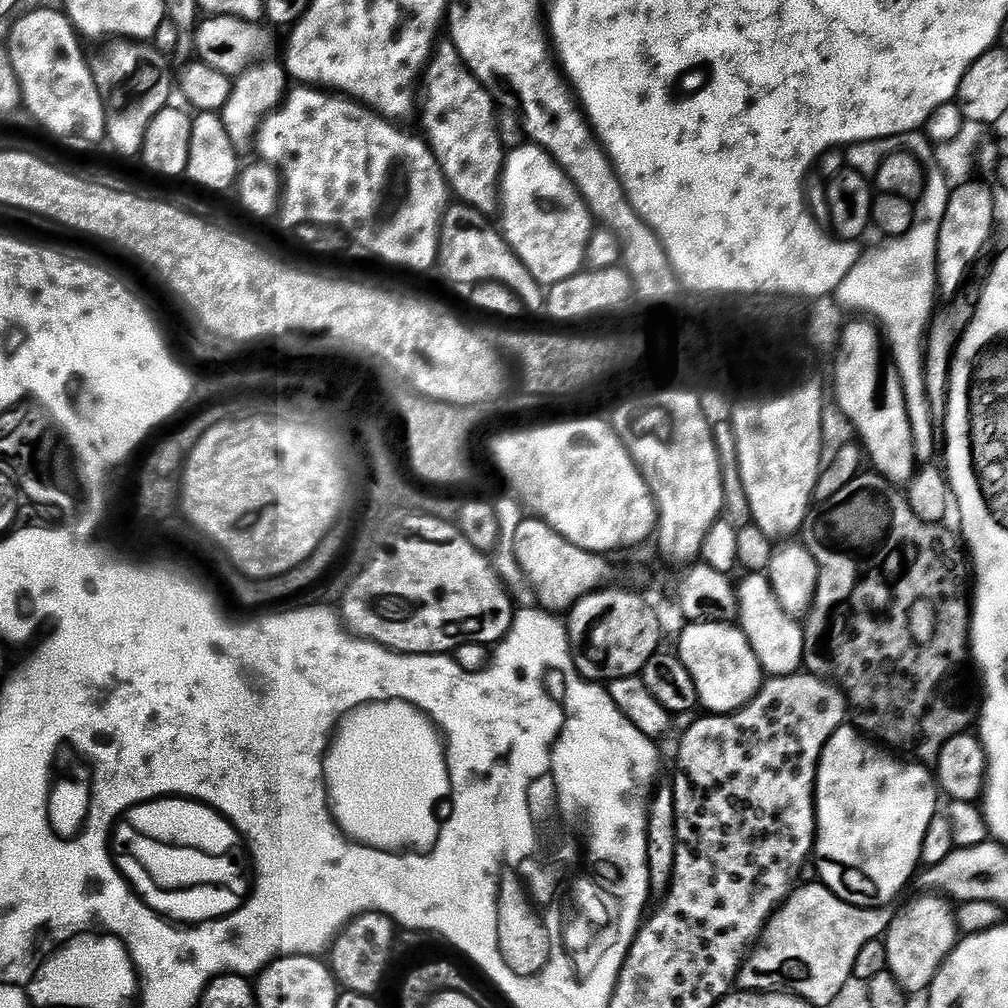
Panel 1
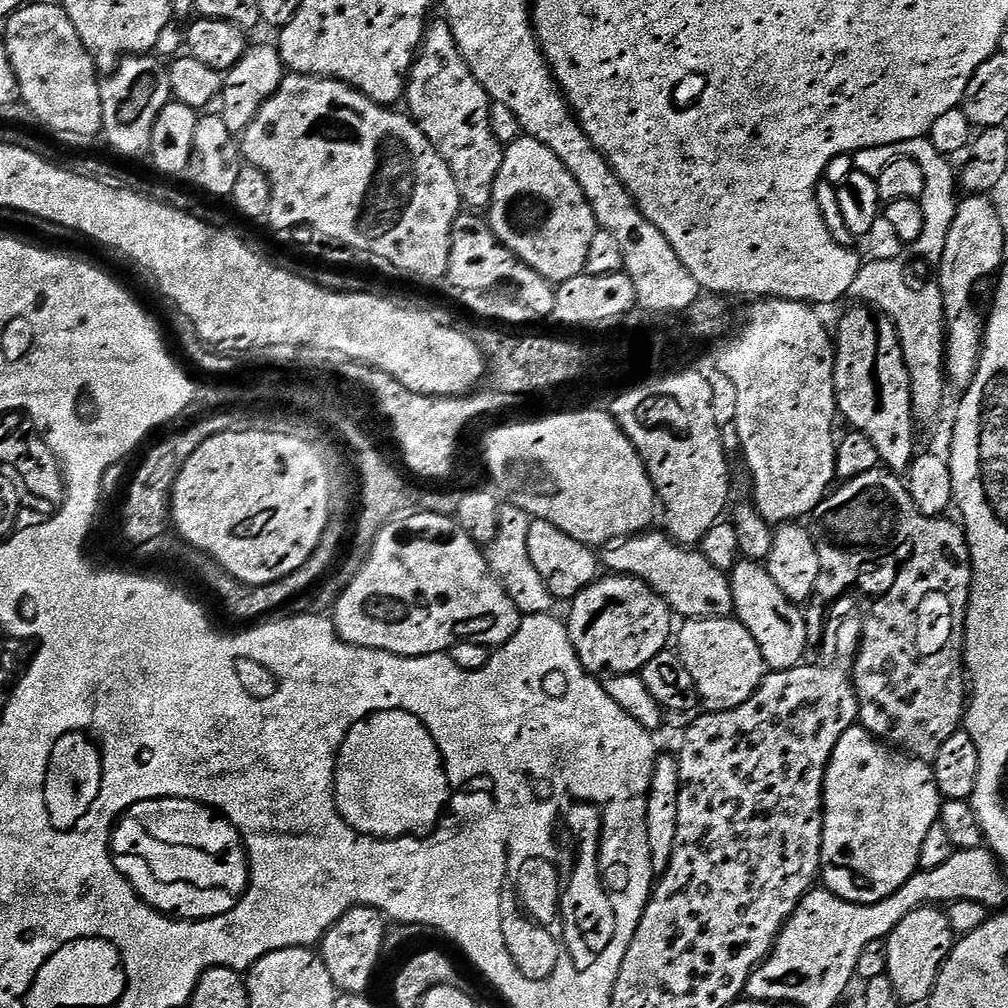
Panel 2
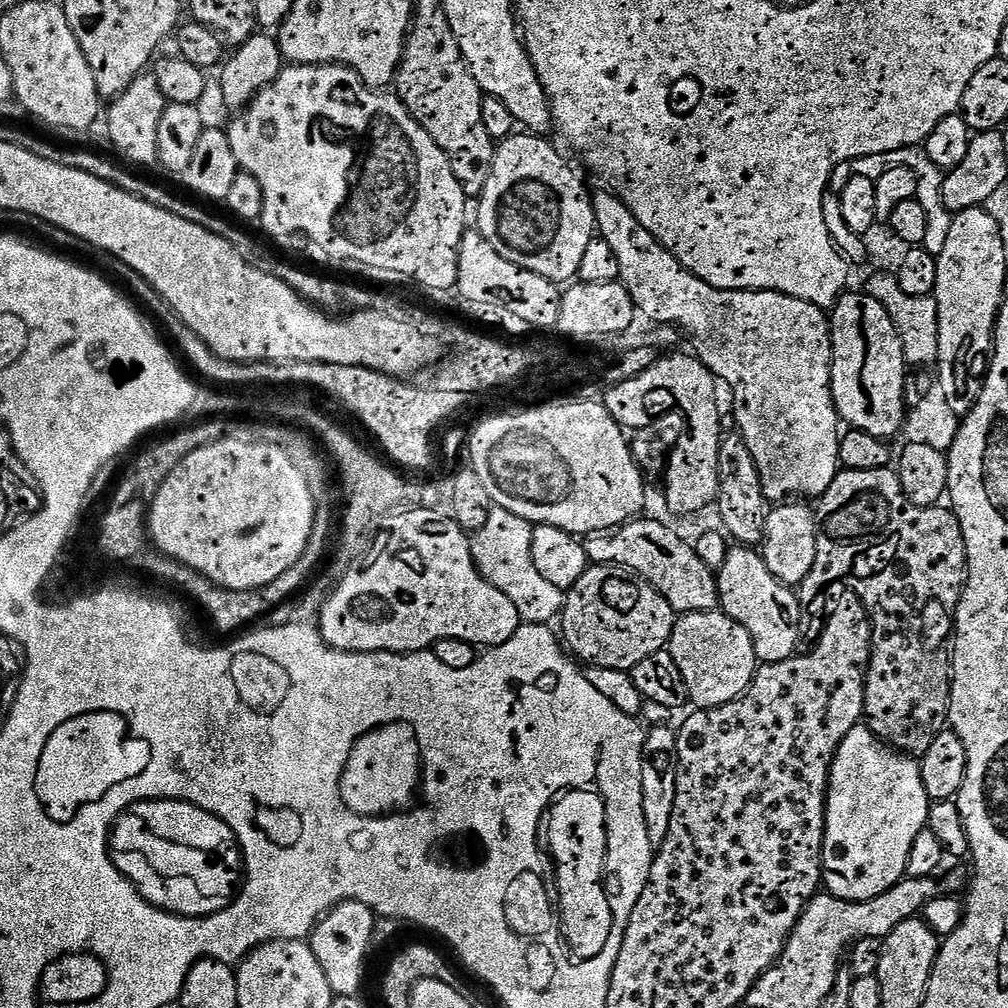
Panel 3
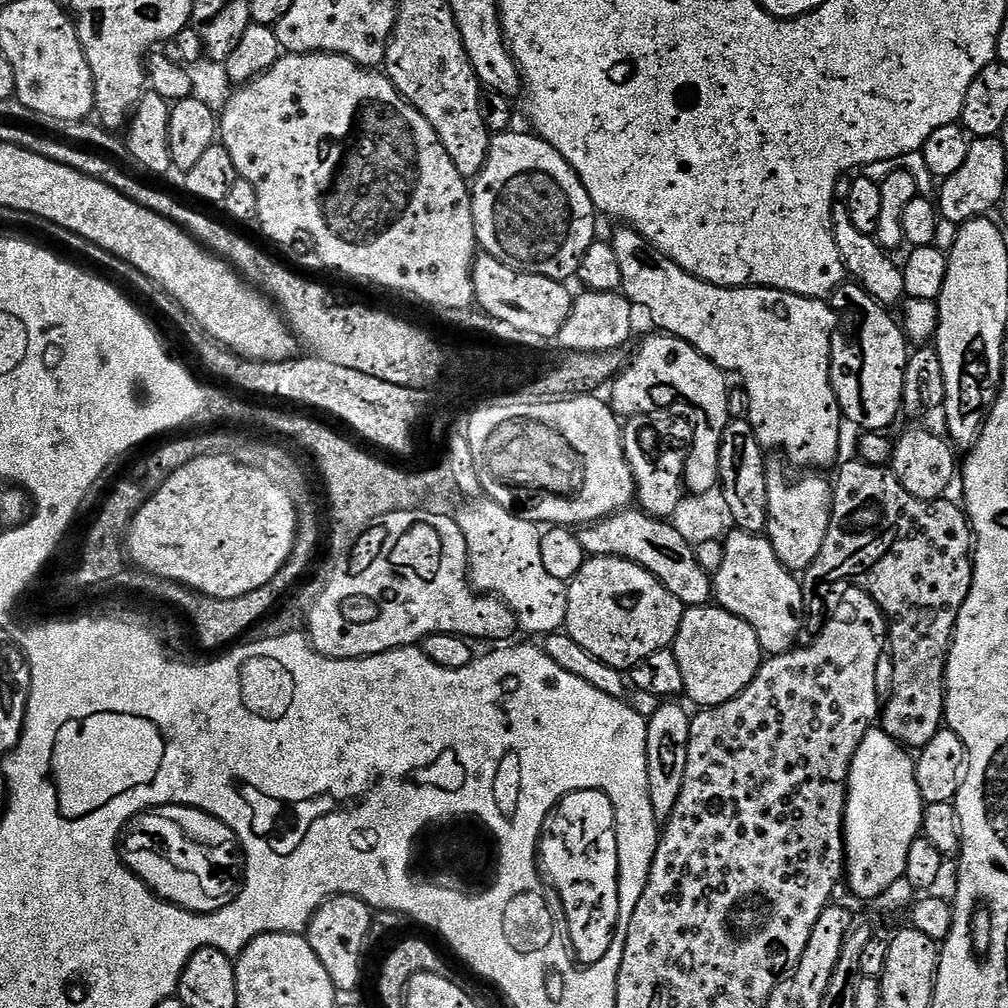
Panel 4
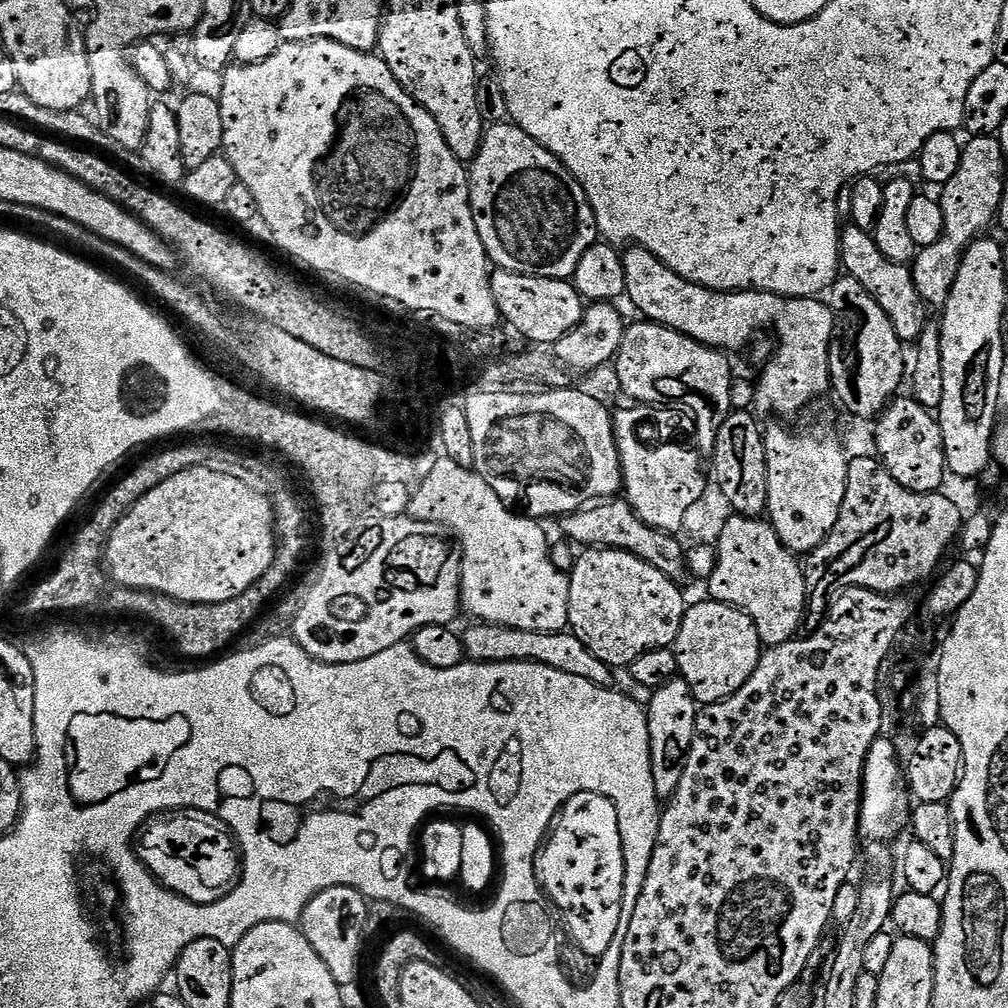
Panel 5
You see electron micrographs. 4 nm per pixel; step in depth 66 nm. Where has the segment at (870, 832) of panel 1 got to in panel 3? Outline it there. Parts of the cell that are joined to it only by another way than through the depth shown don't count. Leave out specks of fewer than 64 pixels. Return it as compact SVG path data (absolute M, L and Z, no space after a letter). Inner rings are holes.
M867 723L857 724L830 769L824 829L827 891L839 900L867 902L905 879L914 840L928 828L929 807L919 763L885 744Z

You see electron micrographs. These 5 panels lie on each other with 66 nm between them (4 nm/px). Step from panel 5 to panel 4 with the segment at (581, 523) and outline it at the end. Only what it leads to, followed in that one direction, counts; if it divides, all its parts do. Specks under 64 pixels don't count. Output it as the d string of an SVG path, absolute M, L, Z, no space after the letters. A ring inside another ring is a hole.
M629 506L607 520L583 525L578 535L585 557L617 556L634 562L650 570L650 574L654 574L654 578L658 578L658 582L662 582L662 586L666 586L666 590L670 590L670 594L674 594L674 598L678 598L688 608L699 608L713 599L713 577L699 564L695 547L678 534L671 522Z

